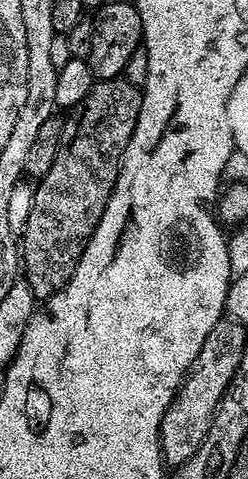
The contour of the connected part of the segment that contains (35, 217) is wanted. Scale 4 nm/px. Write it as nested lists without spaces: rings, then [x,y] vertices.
[[[123,76],[104,78],[96,81],[89,96],[85,96],[81,104],[71,107],[66,115],[56,159],[53,160],[48,174],[38,179],[33,208],[29,208],[29,220],[21,235],[21,270],[36,299],[46,300],[53,297],[57,291],[63,289],[63,285],[75,271],[77,260],[91,239],[91,233],[97,228],[115,187],[119,165],[133,136],[142,103],[140,87],[127,82]]]

